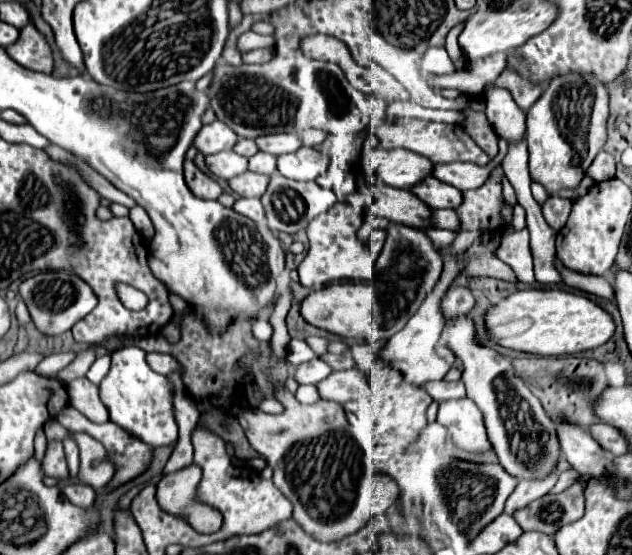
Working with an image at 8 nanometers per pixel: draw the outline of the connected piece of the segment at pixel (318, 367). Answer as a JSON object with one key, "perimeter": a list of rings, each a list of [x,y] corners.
{"perimeter":[[[313,359],[313,361],[303,363],[303,365],[297,367],[295,379],[297,379],[297,383],[313,383],[313,385],[317,385],[325,377],[329,377],[329,373],[333,373],[333,369],[329,365],[325,365],[325,361]]]}

